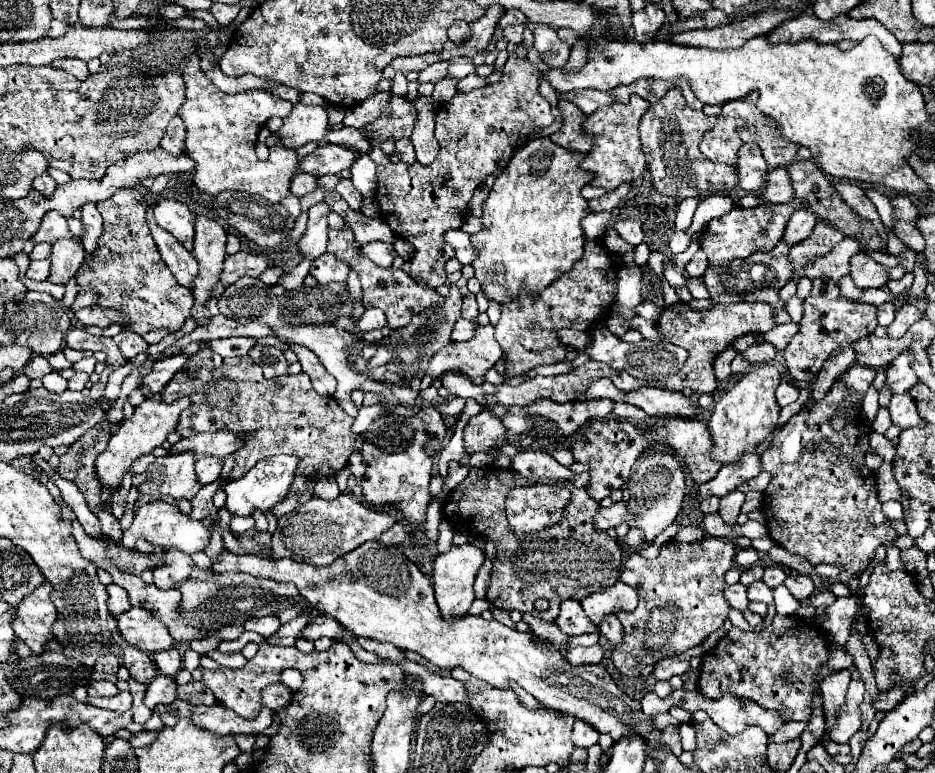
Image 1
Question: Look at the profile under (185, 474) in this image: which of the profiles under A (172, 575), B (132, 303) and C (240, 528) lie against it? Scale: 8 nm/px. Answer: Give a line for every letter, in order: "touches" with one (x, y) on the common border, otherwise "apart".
A: apart
B: apart
C: apart

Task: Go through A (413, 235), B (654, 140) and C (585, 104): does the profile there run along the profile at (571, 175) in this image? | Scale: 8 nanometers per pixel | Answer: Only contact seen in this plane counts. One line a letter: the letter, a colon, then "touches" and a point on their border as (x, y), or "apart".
A: touches (514, 152)
B: apart
C: apart

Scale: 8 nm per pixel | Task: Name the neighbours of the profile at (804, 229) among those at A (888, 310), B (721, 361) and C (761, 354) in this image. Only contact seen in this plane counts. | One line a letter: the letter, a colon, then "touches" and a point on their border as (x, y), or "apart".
A: apart
B: apart
C: apart

